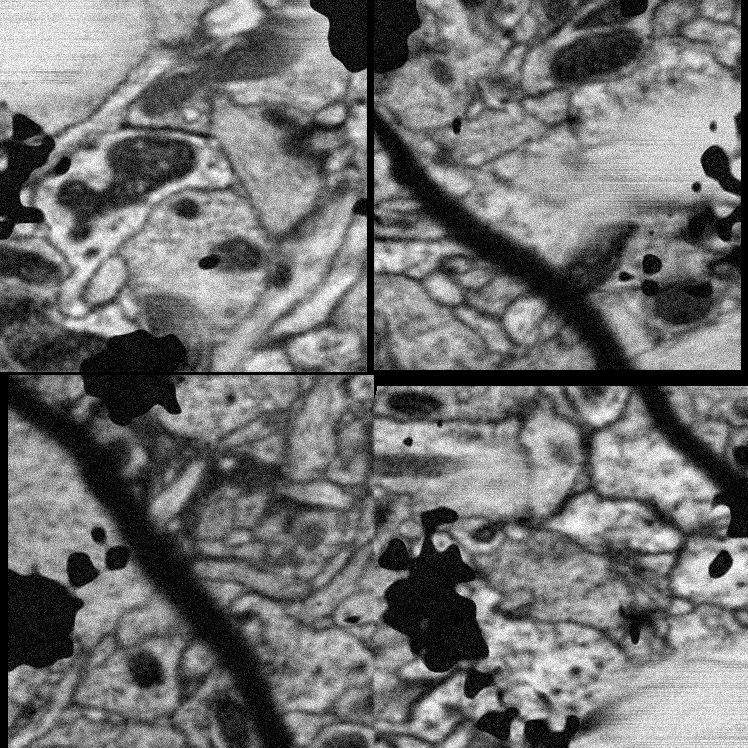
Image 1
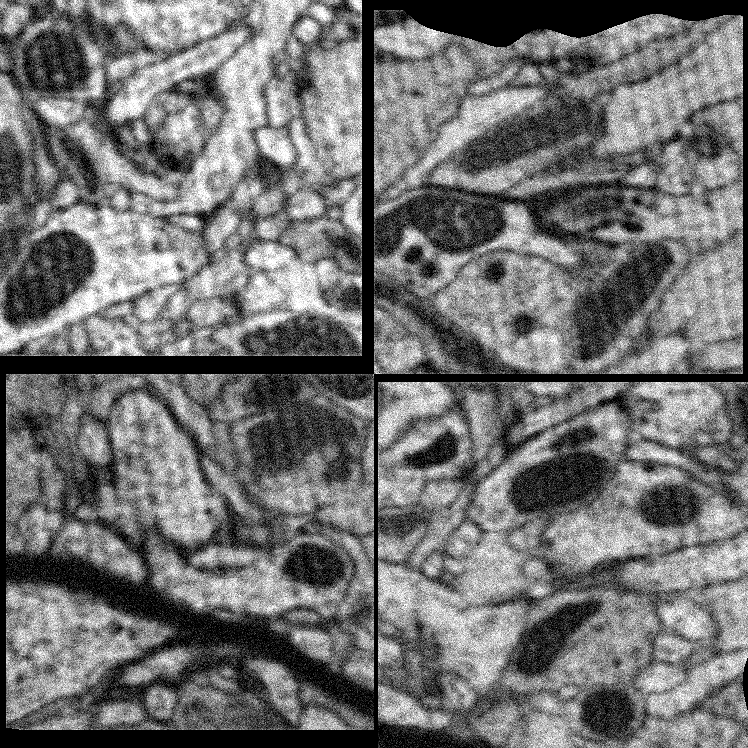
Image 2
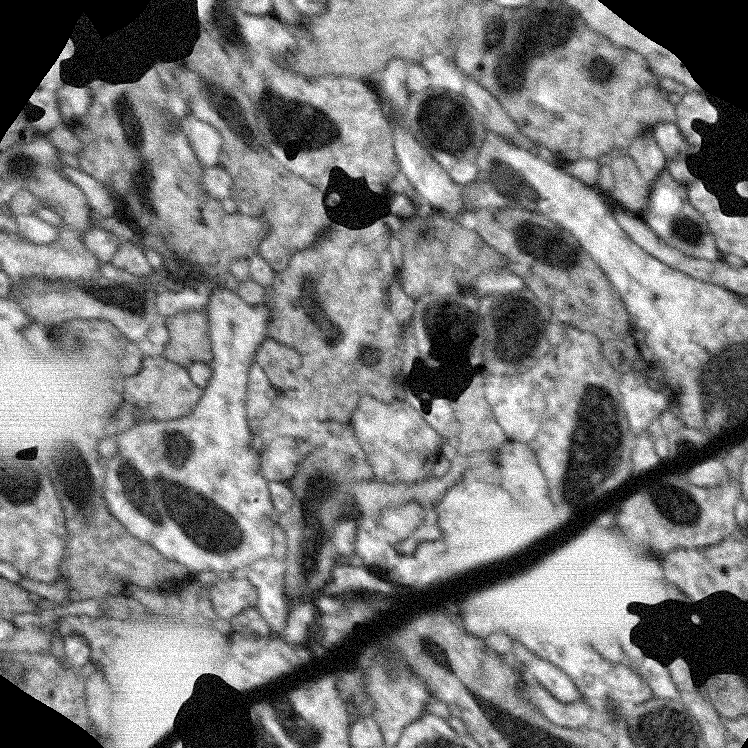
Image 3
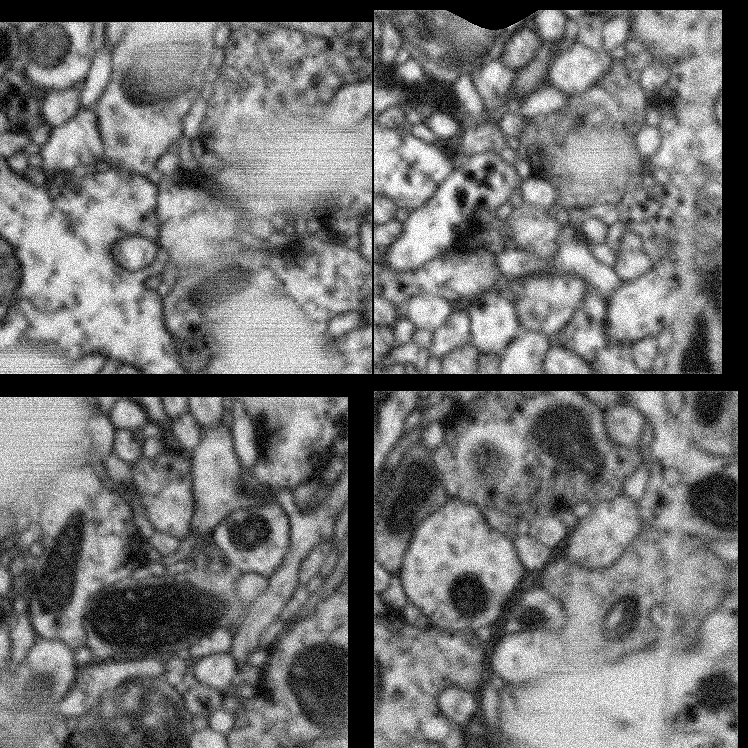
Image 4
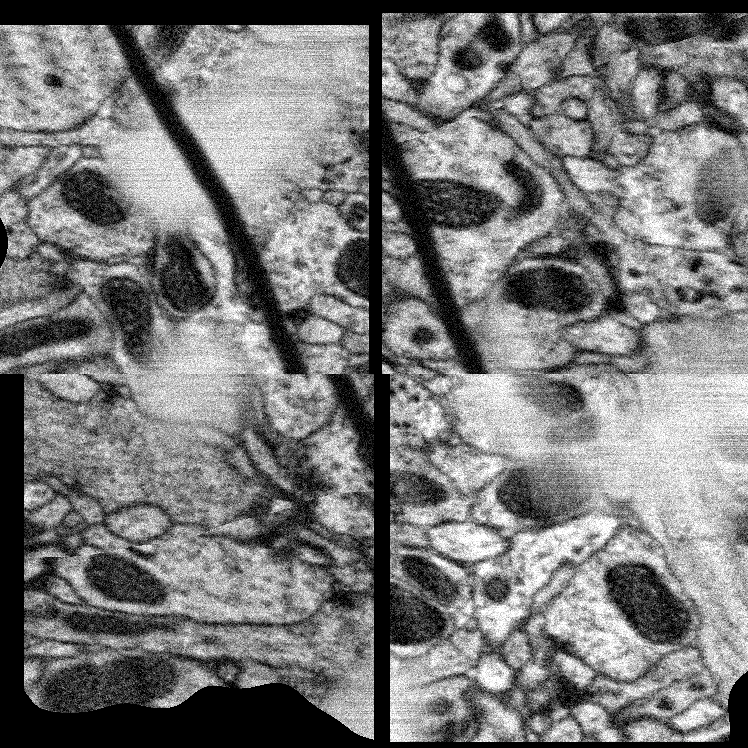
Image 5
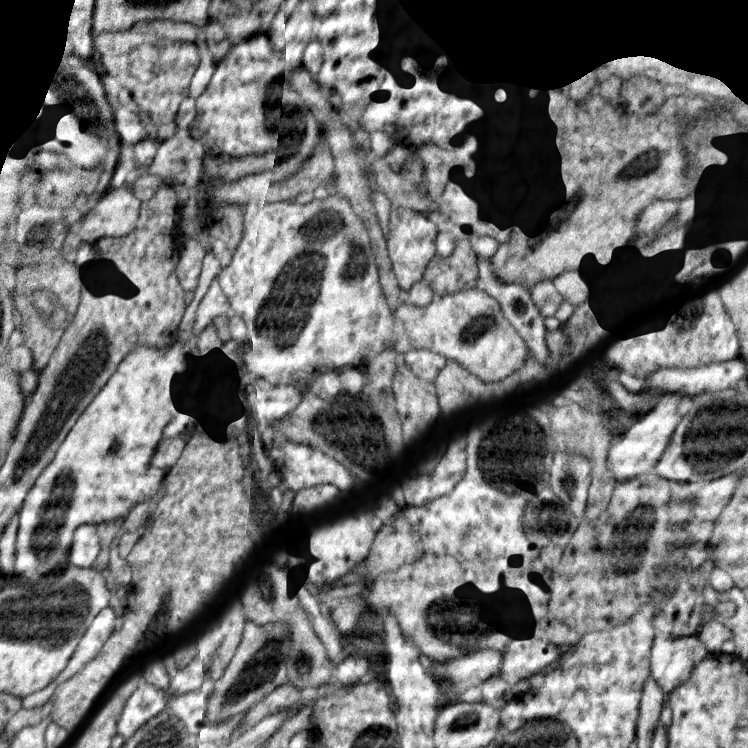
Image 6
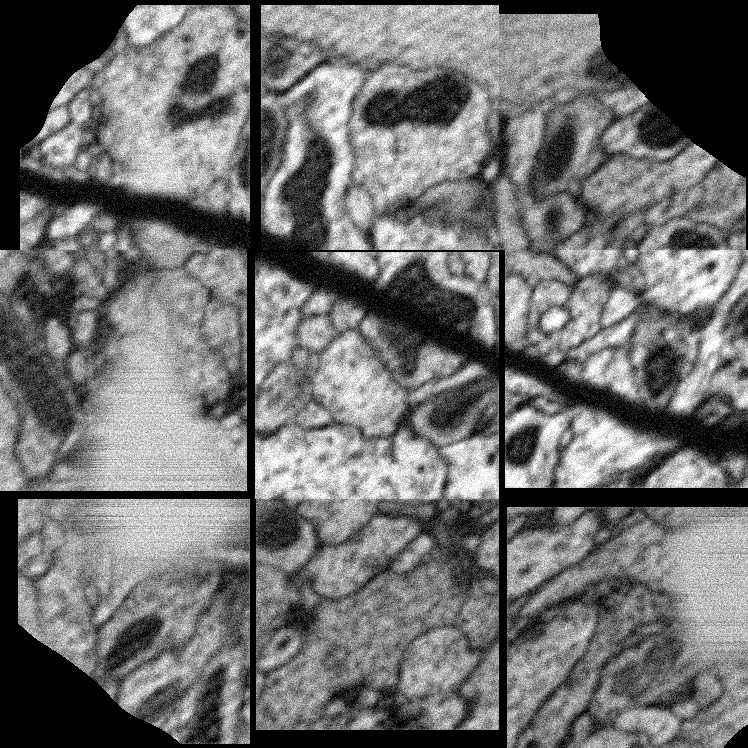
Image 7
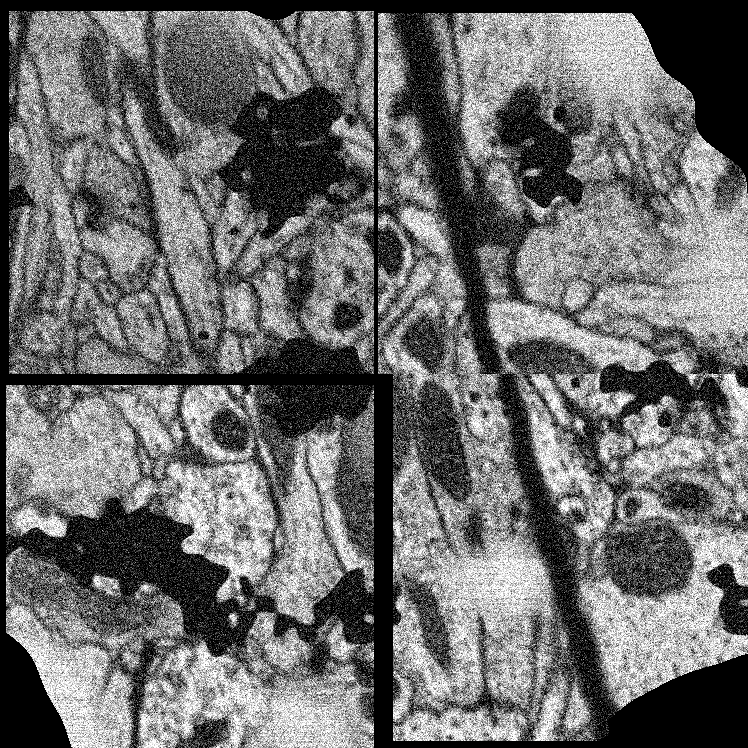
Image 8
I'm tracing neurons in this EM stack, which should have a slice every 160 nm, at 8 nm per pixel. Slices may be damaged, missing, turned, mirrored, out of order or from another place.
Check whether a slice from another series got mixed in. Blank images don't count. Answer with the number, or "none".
4

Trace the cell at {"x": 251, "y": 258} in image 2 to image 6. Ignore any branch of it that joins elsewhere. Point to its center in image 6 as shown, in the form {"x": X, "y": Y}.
{"x": 632, "y": 454}

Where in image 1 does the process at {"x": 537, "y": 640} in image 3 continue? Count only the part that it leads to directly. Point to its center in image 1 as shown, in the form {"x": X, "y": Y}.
{"x": 607, "y": 527}

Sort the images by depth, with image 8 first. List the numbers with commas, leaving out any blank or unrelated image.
8, 2, 1, 7, 5, 6, 3

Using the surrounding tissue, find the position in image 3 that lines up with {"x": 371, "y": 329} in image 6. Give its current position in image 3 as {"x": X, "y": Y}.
{"x": 230, "y": 441}

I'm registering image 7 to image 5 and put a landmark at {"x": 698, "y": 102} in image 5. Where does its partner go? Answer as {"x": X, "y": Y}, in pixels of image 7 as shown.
{"x": 619, "y": 216}

